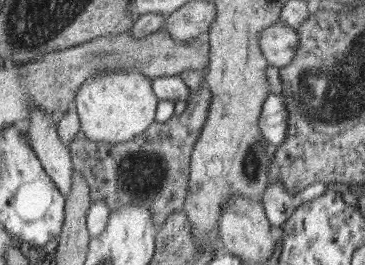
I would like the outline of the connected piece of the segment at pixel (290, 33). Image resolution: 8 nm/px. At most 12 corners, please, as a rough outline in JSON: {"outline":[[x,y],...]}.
{"outline":[[279,23],[260,33],[268,65],[292,63],[299,33]]}

